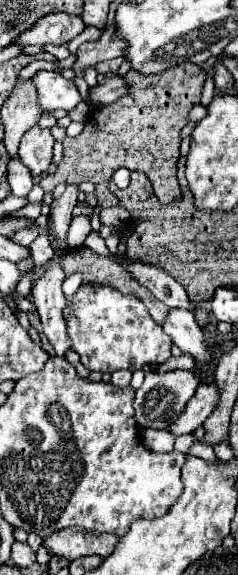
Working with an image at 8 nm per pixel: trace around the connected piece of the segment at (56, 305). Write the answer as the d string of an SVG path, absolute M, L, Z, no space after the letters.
M52 257L48 263L48 271L38 279L34 285L34 305L38 307L38 315L42 321L42 331L48 337L48 341L54 345L54 351L58 357L64 357L70 349L70 337L66 331L66 321L62 309L66 307L66 299L62 293L62 281L64 271L58 265L58 259Z

